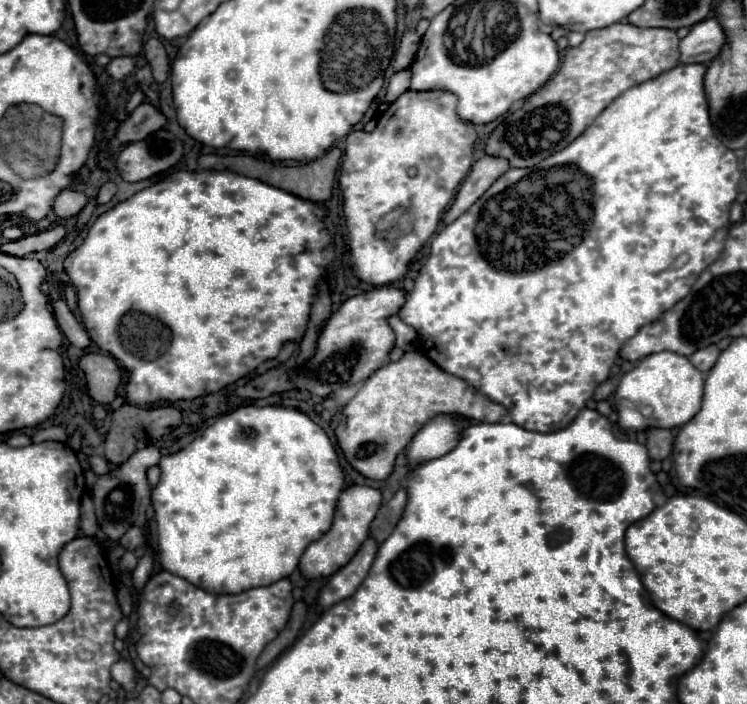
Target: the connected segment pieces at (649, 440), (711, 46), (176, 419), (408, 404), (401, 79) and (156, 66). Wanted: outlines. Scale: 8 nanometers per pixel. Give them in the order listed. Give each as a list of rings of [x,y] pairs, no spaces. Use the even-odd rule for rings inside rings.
[[[650,428],[646,430],[646,448],[652,460],[664,460],[670,456],[674,446],[674,436],[670,430],[664,428]]]
[[[716,18],[698,22],[696,26],[690,28],[688,36],[684,36],[680,40],[680,46],[678,46],[680,48],[680,64],[708,64],[708,62],[712,62],[712,58],[716,58],[720,54],[720,48],[724,46],[724,42],[726,42],[726,34]]]
[[[124,404],[112,416],[112,430],[110,430],[108,440],[104,442],[104,454],[106,454],[108,462],[118,466],[120,462],[126,462],[130,458],[130,454],[134,454],[136,450],[150,446],[150,444],[154,444],[154,440],[160,440],[166,434],[170,434],[170,430],[180,426],[180,422],[182,422],[182,414],[174,406],[160,406],[160,408],[142,410],[138,406]]]
[[[406,352],[400,360],[378,368],[366,378],[358,394],[344,406],[342,422],[334,434],[354,470],[370,480],[386,480],[392,474],[396,456],[438,414],[462,416],[474,422],[500,422],[506,408],[476,392],[464,380],[440,370],[424,354]]]
[[[402,70],[398,74],[394,74],[390,78],[390,84],[388,84],[388,90],[386,90],[386,102],[394,102],[400,94],[404,94],[406,90],[410,88],[410,72],[408,70]]]
[[[160,38],[146,40],[144,56],[146,56],[148,64],[152,66],[156,82],[164,82],[166,76],[168,76],[168,58],[166,58],[166,50],[162,46],[162,40]]]

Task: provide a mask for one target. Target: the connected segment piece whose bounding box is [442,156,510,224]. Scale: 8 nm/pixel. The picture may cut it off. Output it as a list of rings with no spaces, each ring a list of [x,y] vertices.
[[[482,156],[480,160],[476,160],[468,172],[468,176],[464,178],[454,204],[444,212],[442,222],[450,224],[454,222],[460,214],[464,214],[496,180],[498,176],[502,176],[508,170],[508,162],[502,158],[494,158],[494,156]]]

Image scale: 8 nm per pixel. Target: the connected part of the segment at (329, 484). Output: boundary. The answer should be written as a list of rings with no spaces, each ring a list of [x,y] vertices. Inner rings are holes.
[[[242,406],[242,408],[236,408],[236,410],[220,416],[212,426],[208,426],[186,448],[182,448],[180,452],[176,452],[172,456],[164,456],[160,460],[160,470],[162,470],[160,482],[156,484],[156,488],[152,492],[154,518],[158,522],[160,564],[164,570],[192,582],[194,586],[200,586],[202,590],[218,592],[218,594],[238,594],[238,592],[244,592],[244,590],[250,590],[256,586],[268,586],[272,582],[278,582],[280,578],[288,578],[296,570],[298,560],[300,560],[302,552],[306,550],[306,546],[330,530],[336,500],[344,486],[344,474],[338,464],[336,450],[334,450],[330,438],[326,436],[326,432],[316,422],[312,422],[306,414],[292,410],[292,408],[280,408],[280,406],[264,406],[264,408]],[[300,474],[310,474],[310,502],[304,502],[306,490],[304,490],[304,484],[300,482]]]

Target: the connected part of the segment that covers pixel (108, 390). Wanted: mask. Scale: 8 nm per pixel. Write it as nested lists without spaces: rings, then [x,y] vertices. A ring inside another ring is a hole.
[[[84,354],[80,358],[80,368],[86,376],[86,390],[98,404],[110,404],[122,380],[122,372],[108,354]]]

